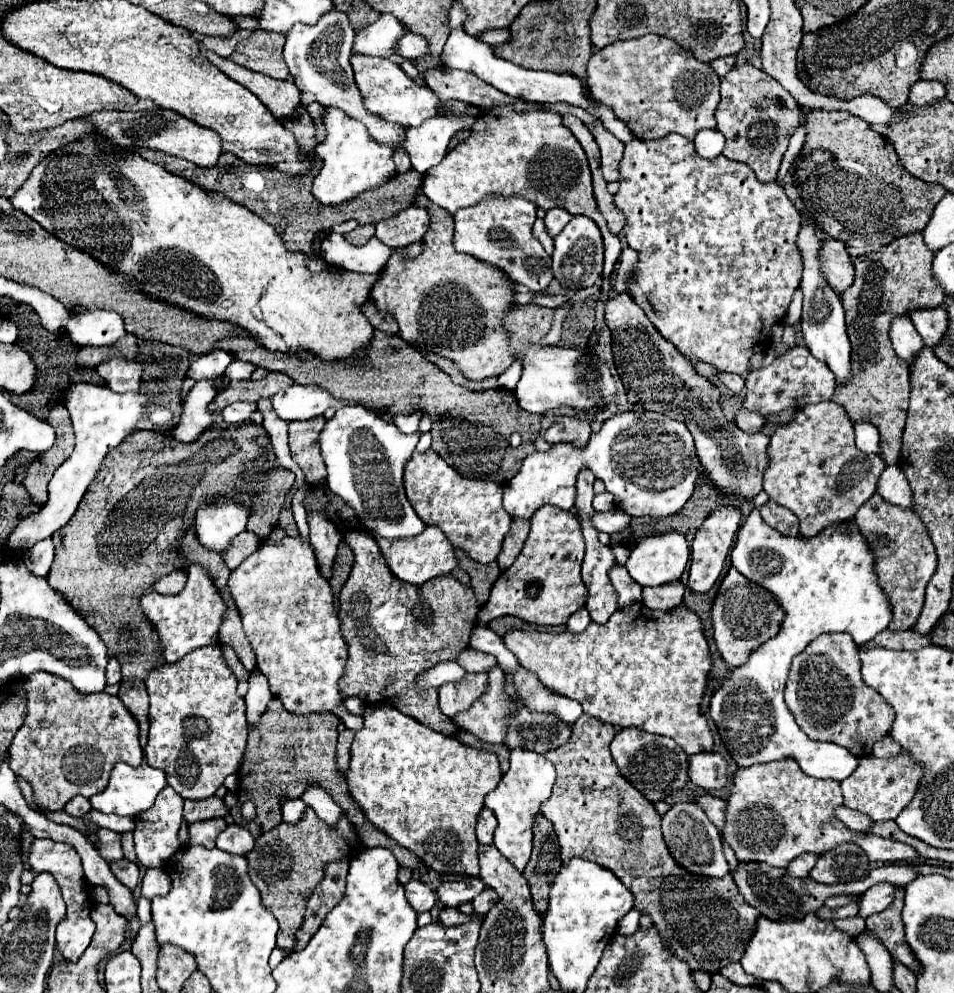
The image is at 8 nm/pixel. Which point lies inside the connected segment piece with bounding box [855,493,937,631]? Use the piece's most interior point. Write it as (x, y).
(904, 567)

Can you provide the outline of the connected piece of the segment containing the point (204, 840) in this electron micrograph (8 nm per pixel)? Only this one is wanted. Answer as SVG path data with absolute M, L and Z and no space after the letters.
M209 819L209 821L199 821L189 825L189 845L203 845L207 849L215 847L215 837L227 827L227 823L219 819Z

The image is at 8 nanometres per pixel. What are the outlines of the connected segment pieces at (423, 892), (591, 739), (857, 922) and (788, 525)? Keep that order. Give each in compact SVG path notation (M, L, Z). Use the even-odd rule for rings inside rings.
M411 879L407 885L405 885L405 897L407 901L411 903L411 907L417 911L417 913L423 913L423 911L429 911L435 901L437 901L437 895L433 889L429 889L423 881L419 879Z
M583 713L573 725L571 739L565 745L545 753L545 759L555 765L557 781L551 797L543 803L541 813L555 825L561 859L567 863L571 857L581 857L609 869L633 893L633 907L639 913L651 915L653 927L659 931L659 937L669 953L675 953L675 957L687 961L691 971L705 971L711 975L719 973L719 969L727 967L729 963L737 963L743 957L747 941L751 941L755 933L759 913L745 903L731 875L721 879L691 875L671 857L661 835L661 815L619 775L619 769L611 759L609 743L613 737L615 727L611 723L601 723L599 719Z
M847 917L847 919L833 919L833 925L843 931L843 933L849 933L851 937L857 937L861 931L863 931L863 925L865 925L865 919L861 917Z
M767 501L765 505L759 507L759 513L763 517L763 521L767 525L771 525L773 529L777 529L783 535L799 535L799 519L793 511L789 511L787 507L775 503L775 501Z

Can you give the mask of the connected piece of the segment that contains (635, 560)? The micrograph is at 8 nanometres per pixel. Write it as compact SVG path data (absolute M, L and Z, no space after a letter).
M671 531L641 539L631 551L625 569L643 587L659 587L673 583L685 571L689 561L689 547L683 535Z

